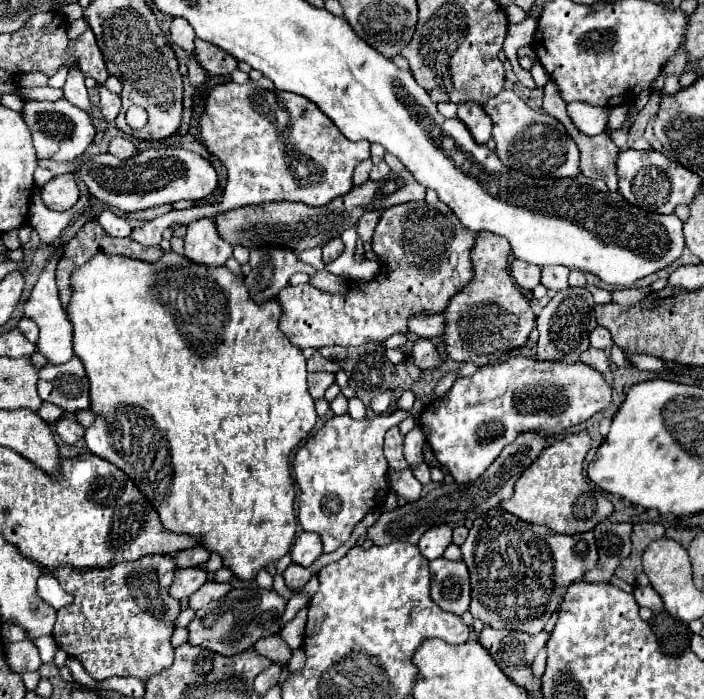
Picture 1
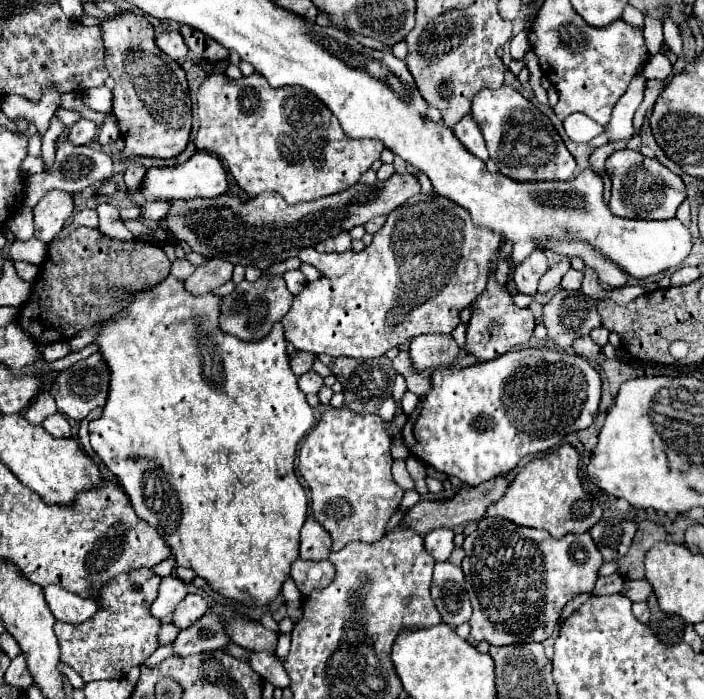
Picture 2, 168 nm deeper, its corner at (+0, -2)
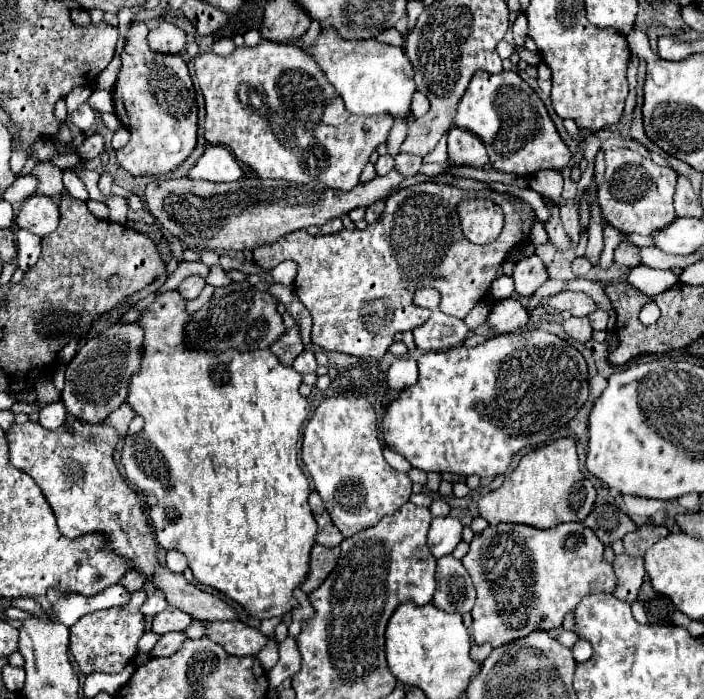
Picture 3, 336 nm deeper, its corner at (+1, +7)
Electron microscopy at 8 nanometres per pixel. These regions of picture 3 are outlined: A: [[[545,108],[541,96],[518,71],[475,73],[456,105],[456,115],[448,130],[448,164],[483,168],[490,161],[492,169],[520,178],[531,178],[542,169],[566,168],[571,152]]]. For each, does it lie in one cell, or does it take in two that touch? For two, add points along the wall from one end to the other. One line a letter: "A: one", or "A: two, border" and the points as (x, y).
A: two, border (452, 126), (464, 128), (472, 132), (485, 146), (487, 157), (490, 160)

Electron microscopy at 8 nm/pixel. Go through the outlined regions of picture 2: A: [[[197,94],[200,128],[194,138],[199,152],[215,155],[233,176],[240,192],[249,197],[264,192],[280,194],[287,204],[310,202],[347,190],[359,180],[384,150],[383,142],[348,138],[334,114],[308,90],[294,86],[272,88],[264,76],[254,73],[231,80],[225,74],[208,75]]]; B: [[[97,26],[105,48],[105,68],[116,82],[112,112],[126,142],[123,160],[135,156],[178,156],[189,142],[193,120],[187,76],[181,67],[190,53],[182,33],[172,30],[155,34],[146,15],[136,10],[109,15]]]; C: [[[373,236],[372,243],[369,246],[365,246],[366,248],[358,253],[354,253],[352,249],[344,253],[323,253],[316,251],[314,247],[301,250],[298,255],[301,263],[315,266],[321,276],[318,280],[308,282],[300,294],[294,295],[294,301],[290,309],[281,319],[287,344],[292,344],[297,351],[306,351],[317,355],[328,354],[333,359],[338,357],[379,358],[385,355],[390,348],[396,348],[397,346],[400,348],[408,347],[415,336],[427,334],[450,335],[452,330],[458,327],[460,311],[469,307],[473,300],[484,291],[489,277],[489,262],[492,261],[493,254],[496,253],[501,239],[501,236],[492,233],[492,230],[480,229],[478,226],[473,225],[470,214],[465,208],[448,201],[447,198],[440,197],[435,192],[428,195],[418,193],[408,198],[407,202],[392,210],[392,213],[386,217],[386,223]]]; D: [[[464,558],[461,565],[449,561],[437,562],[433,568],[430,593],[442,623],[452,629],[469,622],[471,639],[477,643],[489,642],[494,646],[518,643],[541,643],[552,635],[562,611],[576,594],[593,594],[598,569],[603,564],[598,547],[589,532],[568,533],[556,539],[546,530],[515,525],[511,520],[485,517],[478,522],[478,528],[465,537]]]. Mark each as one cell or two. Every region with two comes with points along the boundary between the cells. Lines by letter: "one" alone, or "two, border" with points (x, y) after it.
A: one
B: two, border (157, 34), (155, 36), (155, 43), (169, 57), (180, 62)
C: one
D: two, border (461, 565), (464, 587), (471, 607), (469, 621)

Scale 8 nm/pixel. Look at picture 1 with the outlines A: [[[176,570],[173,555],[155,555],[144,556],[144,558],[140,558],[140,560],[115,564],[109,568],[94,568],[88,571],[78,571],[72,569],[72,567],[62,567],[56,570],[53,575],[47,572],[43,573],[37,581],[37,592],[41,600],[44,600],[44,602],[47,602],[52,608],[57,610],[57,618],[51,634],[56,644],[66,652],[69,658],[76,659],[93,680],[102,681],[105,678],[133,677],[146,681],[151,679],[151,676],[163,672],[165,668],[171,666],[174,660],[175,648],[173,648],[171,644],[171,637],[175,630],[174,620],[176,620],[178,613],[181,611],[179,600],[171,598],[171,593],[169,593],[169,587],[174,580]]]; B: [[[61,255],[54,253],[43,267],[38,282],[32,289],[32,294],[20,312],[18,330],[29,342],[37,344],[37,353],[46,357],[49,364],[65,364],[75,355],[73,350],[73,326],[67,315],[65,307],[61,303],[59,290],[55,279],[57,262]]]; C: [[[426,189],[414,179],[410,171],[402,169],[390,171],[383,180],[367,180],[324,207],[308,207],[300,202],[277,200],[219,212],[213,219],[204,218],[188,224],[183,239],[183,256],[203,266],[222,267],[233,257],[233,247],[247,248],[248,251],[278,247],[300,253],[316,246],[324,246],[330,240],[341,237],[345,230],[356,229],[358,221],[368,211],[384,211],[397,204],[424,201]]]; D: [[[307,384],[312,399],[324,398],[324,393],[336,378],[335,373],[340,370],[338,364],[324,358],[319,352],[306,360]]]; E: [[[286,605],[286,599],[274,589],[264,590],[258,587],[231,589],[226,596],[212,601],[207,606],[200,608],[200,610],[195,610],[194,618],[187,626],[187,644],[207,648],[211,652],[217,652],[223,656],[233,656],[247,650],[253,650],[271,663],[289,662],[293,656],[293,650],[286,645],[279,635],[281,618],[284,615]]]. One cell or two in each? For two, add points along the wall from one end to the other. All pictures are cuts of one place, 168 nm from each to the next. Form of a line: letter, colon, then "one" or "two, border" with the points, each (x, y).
A: two, border (53, 574), (53, 577), (72, 595), (72, 600), (57, 611)
B: two, border (21, 317), (29, 317), (35, 323), (38, 328), (37, 343)
C: two, border (213, 218), (219, 237), (233, 246)
D: two, border (307, 373), (319, 370), (334, 373)
E: two, border (278, 634), (265, 635), (258, 639), (253, 644), (252, 649)

